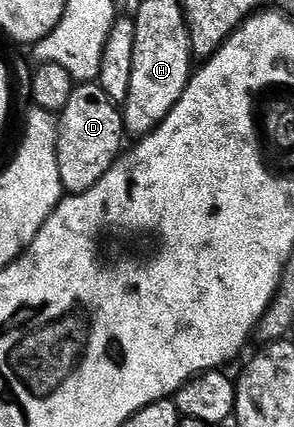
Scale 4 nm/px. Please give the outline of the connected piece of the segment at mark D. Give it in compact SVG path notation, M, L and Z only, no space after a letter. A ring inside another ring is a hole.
M94 81L76 85L73 96L69 96L69 104L65 104L62 114L58 115L57 125L59 127L59 143L53 155L53 161L59 165L58 185L67 189L68 195L80 194L97 184L105 172L119 159L121 151L124 149L123 138L125 131L123 128L123 116L120 107L111 101L102 88Z

